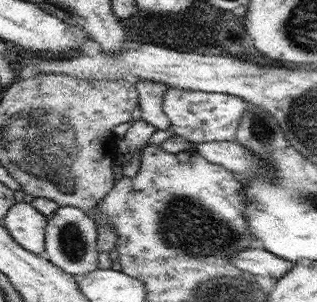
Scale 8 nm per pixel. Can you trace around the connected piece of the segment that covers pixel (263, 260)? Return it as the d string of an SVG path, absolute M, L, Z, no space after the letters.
M248 247L244 249L242 253L236 253L230 257L230 261L244 273L248 275L268 275L268 277L284 277L292 267L294 263L288 261L288 259L280 259L278 255L272 255L270 251L262 249L262 247Z

